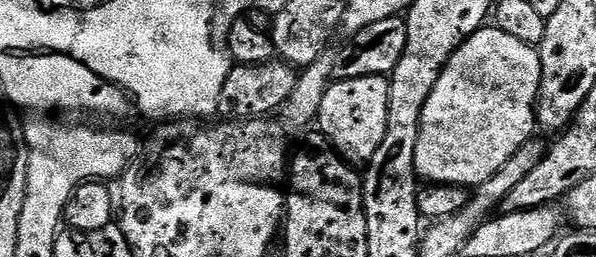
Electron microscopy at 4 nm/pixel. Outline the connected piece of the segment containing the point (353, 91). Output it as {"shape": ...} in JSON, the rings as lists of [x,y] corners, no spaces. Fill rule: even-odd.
{"shape":[[[383,75],[339,79],[329,84],[315,123],[333,150],[350,165],[368,165],[387,133],[389,81]]]}

